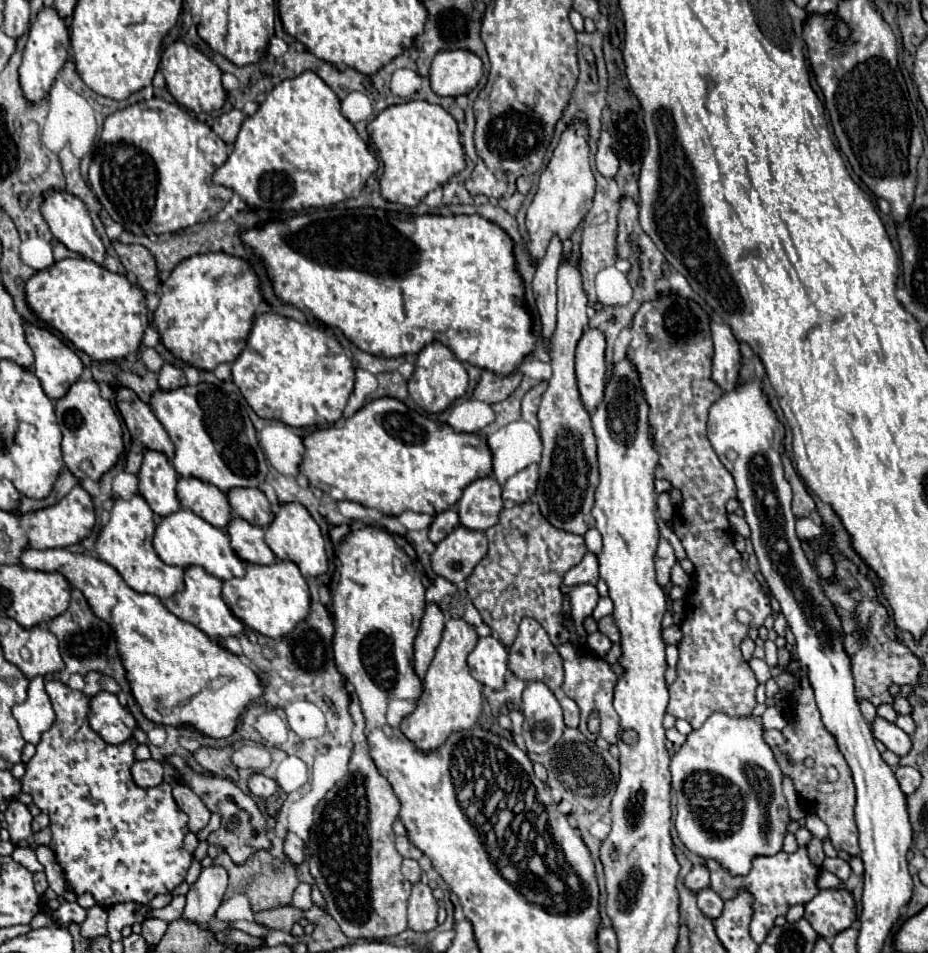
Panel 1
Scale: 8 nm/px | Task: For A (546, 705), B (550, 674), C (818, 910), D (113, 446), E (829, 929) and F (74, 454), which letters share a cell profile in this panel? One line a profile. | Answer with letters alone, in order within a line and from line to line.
A
B
C E
D F

